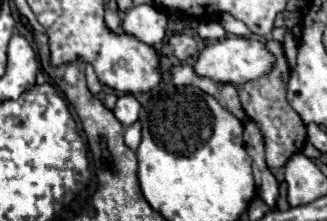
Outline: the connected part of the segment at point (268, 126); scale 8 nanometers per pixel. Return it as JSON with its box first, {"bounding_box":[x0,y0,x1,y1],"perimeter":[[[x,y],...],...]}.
{"bounding_box":[240,41,306,169],"perimeter":[[[268,41],[266,49],[270,53],[274,53],[276,65],[264,77],[244,83],[242,91],[240,91],[240,101],[242,101],[242,109],[246,111],[246,115],[262,131],[264,147],[266,147],[266,165],[270,169],[280,169],[294,153],[302,151],[302,147],[306,143],[306,125],[302,123],[300,115],[286,101],[286,83],[290,77],[290,69],[288,69],[288,63],[286,63],[286,57],[282,51],[282,43]]]}

